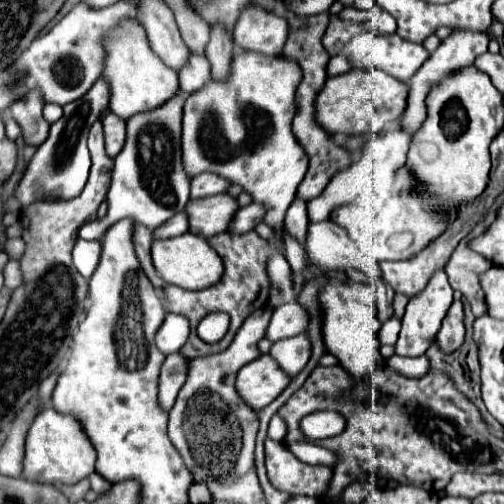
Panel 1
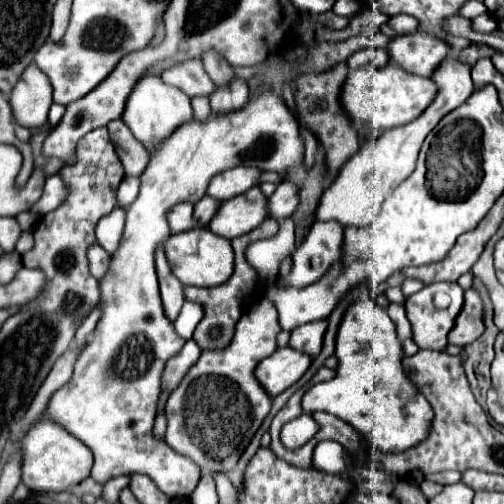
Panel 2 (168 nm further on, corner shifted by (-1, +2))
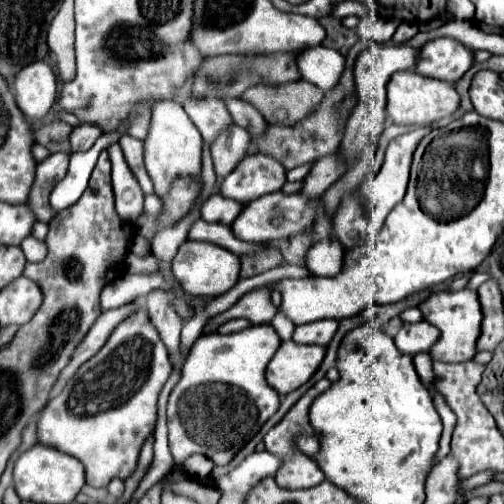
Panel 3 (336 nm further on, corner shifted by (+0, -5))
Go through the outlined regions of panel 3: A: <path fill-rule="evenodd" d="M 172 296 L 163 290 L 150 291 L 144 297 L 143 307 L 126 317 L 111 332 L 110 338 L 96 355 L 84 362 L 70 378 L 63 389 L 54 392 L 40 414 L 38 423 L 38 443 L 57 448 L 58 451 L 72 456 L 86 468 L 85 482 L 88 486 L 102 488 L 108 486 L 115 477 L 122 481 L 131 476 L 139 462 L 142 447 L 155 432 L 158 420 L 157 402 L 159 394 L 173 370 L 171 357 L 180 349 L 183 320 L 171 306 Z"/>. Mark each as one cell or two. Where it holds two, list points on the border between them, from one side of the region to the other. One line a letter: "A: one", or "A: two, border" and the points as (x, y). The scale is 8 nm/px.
A: two, border (143, 306), (165, 350), (171, 356)

